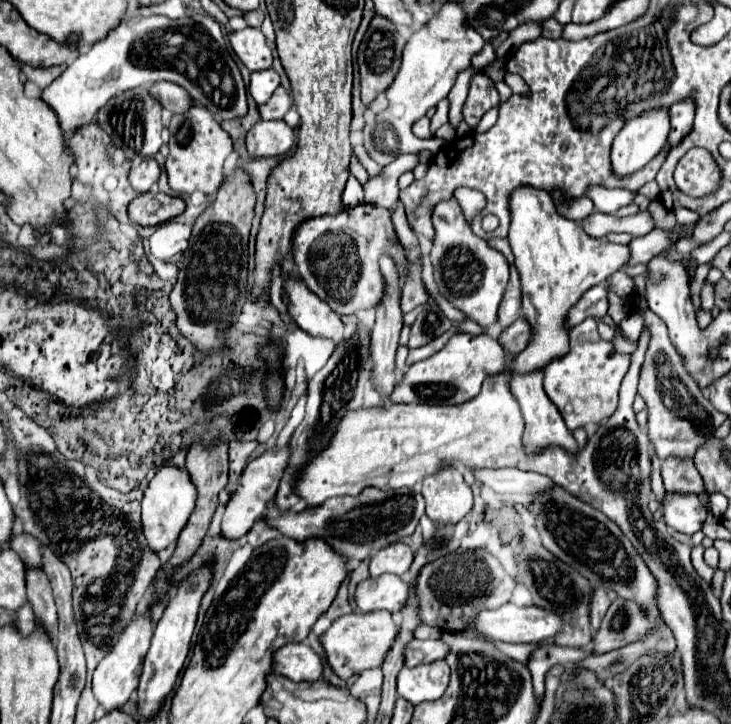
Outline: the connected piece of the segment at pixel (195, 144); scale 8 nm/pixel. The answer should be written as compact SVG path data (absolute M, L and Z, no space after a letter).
M193 104L185 114L175 114L169 122L169 156L165 162L165 170L169 174L169 186L177 194L193 194L195 190L199 190L205 192L207 196L213 196L223 182L223 162L231 154L231 150L233 146L229 134L219 126L219 122L207 108Z

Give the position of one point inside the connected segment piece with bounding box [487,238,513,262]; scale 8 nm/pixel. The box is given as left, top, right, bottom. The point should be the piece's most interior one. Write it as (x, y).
(501, 244)

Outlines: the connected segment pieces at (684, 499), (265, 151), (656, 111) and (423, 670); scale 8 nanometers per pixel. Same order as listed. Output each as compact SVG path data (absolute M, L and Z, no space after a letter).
M669 496L663 502L663 514L669 528L695 534L703 528L707 520L707 510L697 496Z
M257 122L247 132L247 152L253 158L271 158L285 156L295 144L293 130L283 122Z
M651 108L633 118L627 118L623 130L615 136L611 148L611 164L617 176L629 176L641 170L665 146L669 134L669 108Z
M445 660L427 666L403 668L397 676L397 692L411 704L439 700L449 682L449 666Z

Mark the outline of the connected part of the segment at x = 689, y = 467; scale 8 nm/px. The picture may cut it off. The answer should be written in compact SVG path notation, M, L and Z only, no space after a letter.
M663 460L661 478L669 494L705 494L703 480L693 460Z

